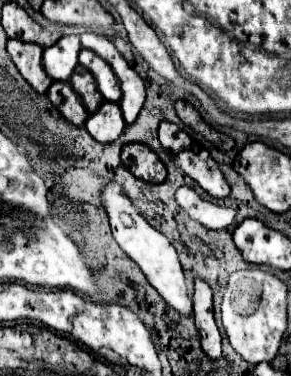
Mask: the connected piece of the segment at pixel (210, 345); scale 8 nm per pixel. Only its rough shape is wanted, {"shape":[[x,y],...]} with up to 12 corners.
{"shape":[[194,278],[194,320],[202,348],[212,360],[222,354],[214,322],[212,290]]}

